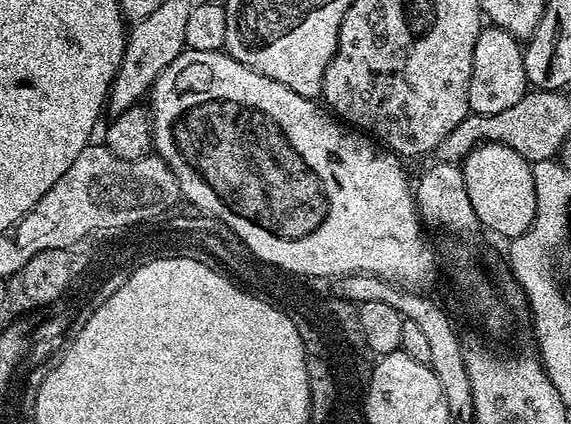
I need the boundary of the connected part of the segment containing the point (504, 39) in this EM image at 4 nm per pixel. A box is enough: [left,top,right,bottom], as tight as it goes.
[468,26,530,116]

